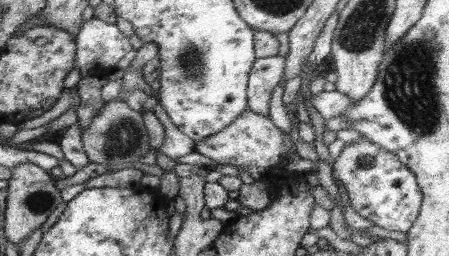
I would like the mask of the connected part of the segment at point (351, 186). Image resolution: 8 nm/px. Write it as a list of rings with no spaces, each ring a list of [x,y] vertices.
[[[371,140],[354,141],[333,160],[332,171],[346,189],[354,211],[366,220],[383,229],[406,234],[418,221],[424,202],[421,184],[415,172],[392,151]]]

